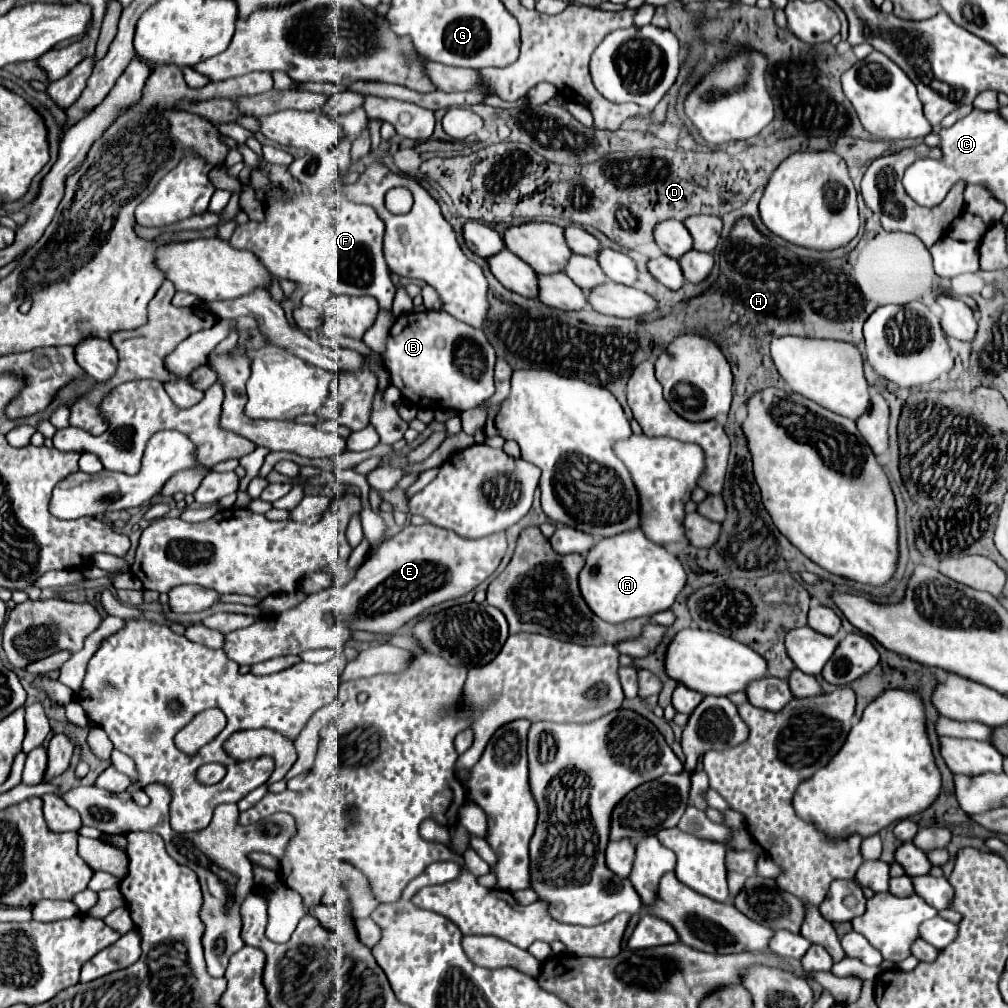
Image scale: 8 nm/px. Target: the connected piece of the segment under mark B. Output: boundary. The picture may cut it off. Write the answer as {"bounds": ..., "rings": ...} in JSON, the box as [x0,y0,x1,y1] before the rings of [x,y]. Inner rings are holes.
{"bounds":[382,310,494,412],"rings":[[[444,310],[402,314],[390,328],[382,360],[390,372],[390,382],[418,408],[464,412],[494,394],[494,348],[482,330],[456,320]]]}

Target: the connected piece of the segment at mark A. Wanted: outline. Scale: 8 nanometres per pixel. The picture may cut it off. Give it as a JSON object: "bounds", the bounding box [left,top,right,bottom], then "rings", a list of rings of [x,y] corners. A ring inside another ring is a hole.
{"bounds":[578,528,686,624],"rings":[[[636,528],[636,530],[628,530],[628,532],[622,532],[622,534],[616,534],[616,536],[610,536],[610,538],[600,540],[588,552],[586,566],[582,568],[578,582],[580,582],[582,598],[586,600],[588,608],[596,616],[600,616],[602,620],[616,624],[616,622],[626,622],[630,618],[652,616],[656,612],[668,610],[674,604],[678,592],[686,584],[686,572],[684,572],[680,560],[674,554],[670,554],[664,546],[648,540],[644,536],[644,532],[640,528]]]}

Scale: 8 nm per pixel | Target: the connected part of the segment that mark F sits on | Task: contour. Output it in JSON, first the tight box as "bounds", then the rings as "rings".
{"bounds":[228,138,396,310],"rings":[[[348,138],[340,140],[338,146],[326,150],[324,154],[318,154],[318,156],[306,154],[304,158],[296,158],[290,164],[290,172],[308,190],[302,194],[288,196],[288,200],[270,200],[266,204],[266,218],[262,222],[250,220],[242,226],[236,226],[228,242],[234,248],[244,248],[244,250],[254,252],[262,260],[262,264],[270,270],[270,274],[274,274],[276,278],[288,278],[302,286],[328,288],[334,294],[372,296],[378,300],[380,310],[392,310],[396,288],[390,280],[390,270],[382,254],[384,222],[378,218],[372,206],[348,202],[344,196],[340,196],[336,190],[330,188],[334,184],[340,184],[340,178],[348,174],[348,166],[350,166],[350,140]]]}

